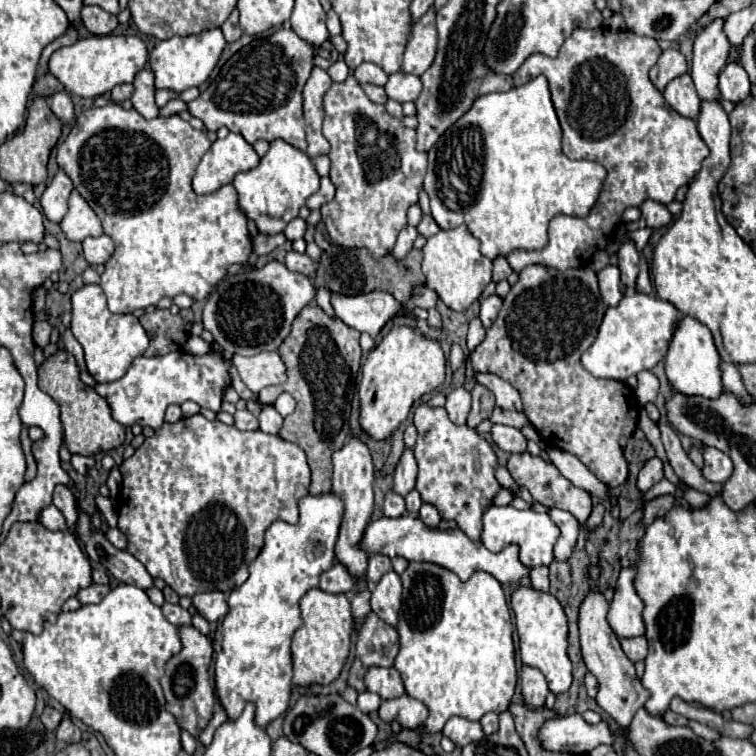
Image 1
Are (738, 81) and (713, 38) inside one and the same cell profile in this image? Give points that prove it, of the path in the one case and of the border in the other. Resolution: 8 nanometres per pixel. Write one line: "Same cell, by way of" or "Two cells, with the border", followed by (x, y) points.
Two cells, with the border (720, 97), (718, 87), (719, 74), (722, 72), (722, 69), (727, 65), (728, 59), (730, 58)

